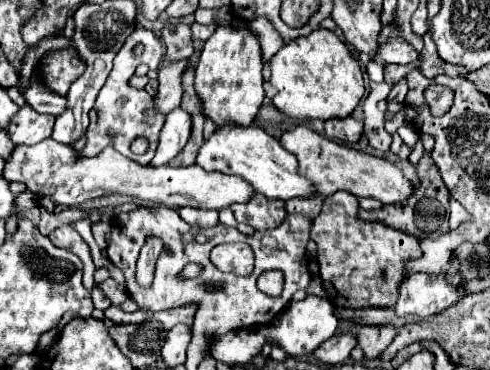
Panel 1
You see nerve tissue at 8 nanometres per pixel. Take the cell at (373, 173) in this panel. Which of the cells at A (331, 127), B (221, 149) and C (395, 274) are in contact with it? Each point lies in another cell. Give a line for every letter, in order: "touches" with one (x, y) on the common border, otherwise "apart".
A: touches (336, 140)
B: touches (297, 166)
C: touches (343, 190)

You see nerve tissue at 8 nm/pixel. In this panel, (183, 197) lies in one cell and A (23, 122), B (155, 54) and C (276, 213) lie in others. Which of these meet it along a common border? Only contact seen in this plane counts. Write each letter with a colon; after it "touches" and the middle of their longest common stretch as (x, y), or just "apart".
A: touches (33, 144)
B: touches (117, 152)
C: touches (242, 202)

